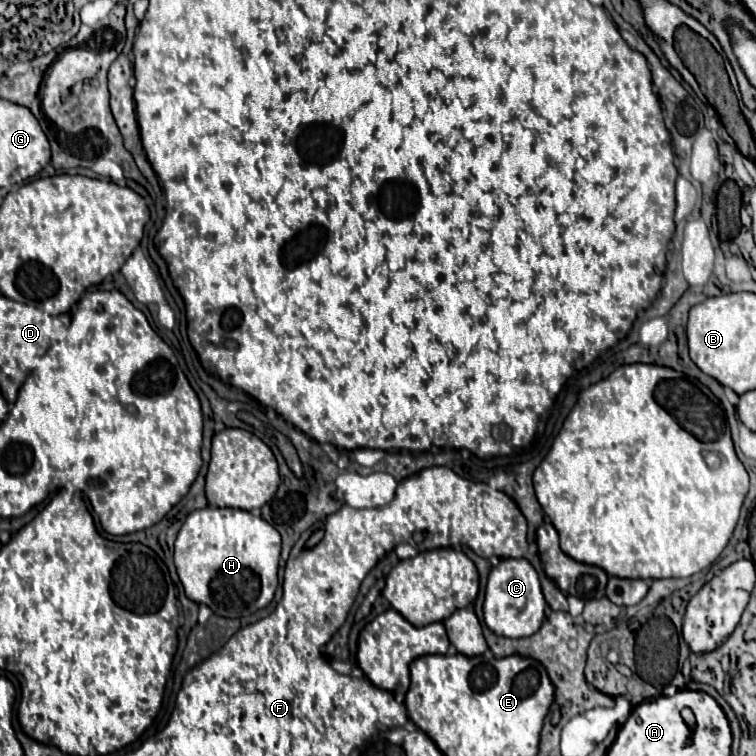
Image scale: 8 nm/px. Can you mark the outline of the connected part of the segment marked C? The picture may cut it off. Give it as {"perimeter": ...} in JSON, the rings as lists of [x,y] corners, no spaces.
{"perimeter":[[[506,558],[490,570],[484,598],[484,622],[486,626],[504,638],[524,638],[534,634],[544,620],[546,600],[540,590],[536,570],[526,558]]]}

